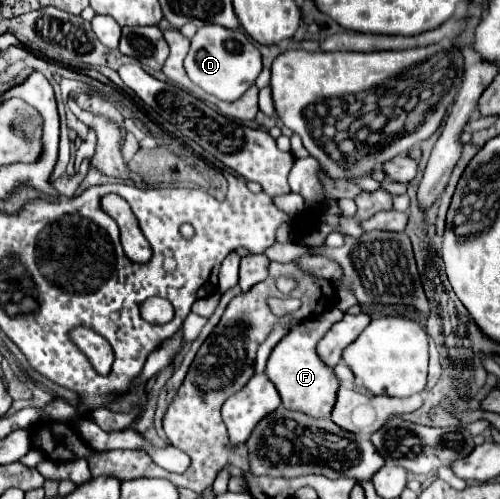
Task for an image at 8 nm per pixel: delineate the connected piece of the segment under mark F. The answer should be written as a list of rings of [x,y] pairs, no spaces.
[[[333,307],[331,311],[327,311],[315,319],[307,319],[307,321],[299,323],[273,347],[265,373],[271,379],[271,383],[277,387],[281,401],[287,409],[295,409],[295,411],[307,413],[311,417],[329,417],[331,415],[339,381],[333,375],[333,369],[325,367],[323,361],[319,359],[315,345],[331,329],[331,325],[337,323],[341,317],[343,317],[343,313],[337,307]]]

